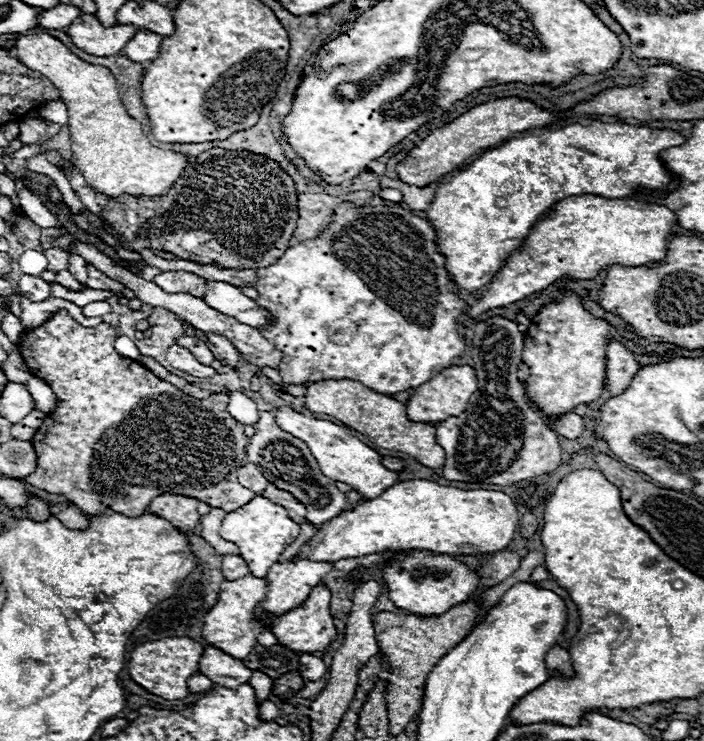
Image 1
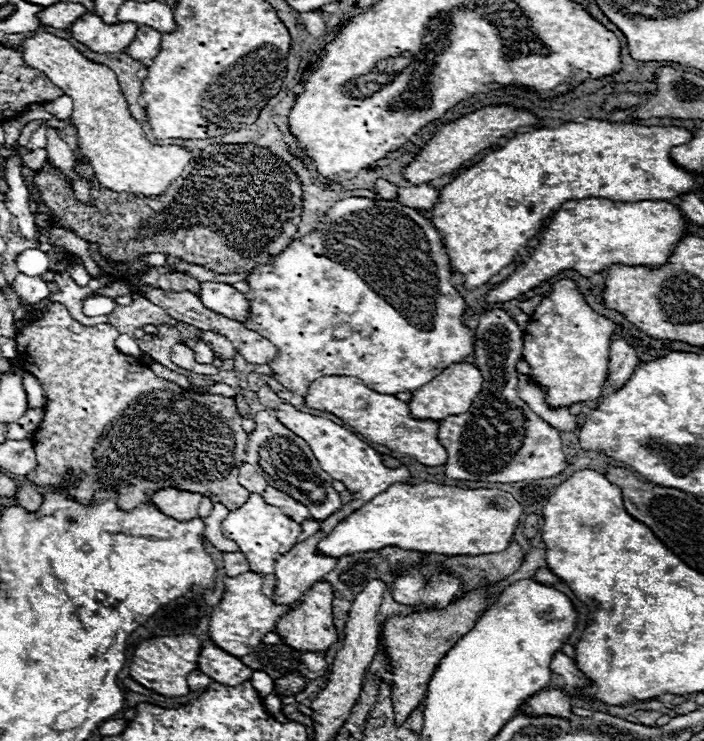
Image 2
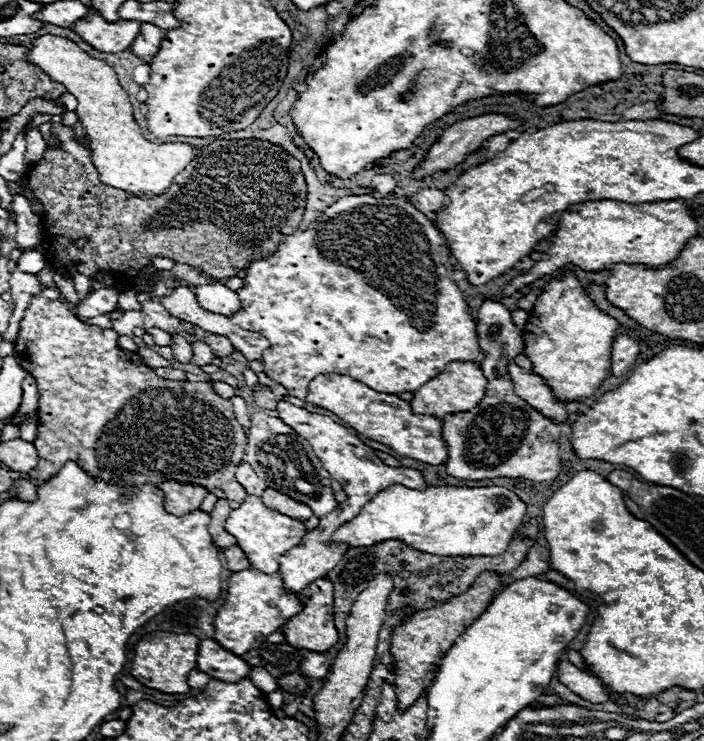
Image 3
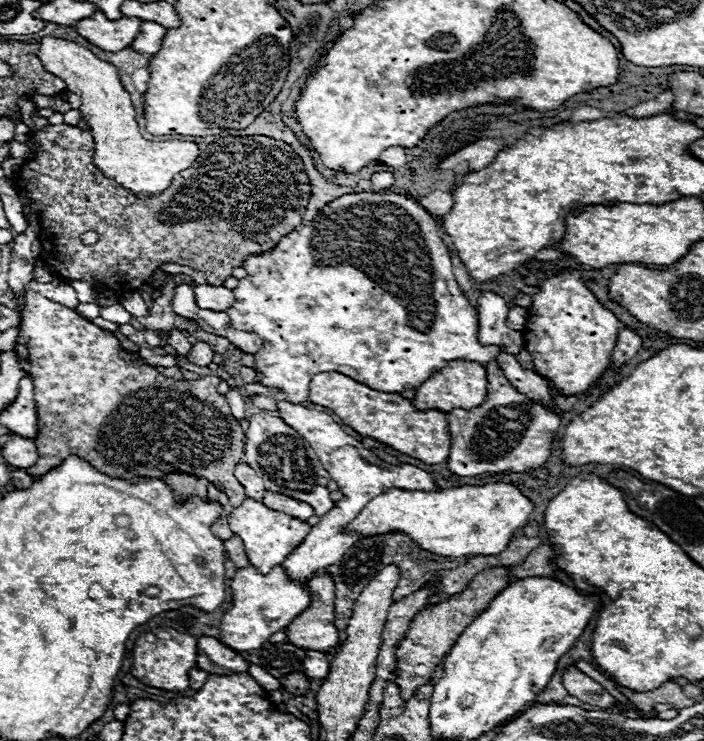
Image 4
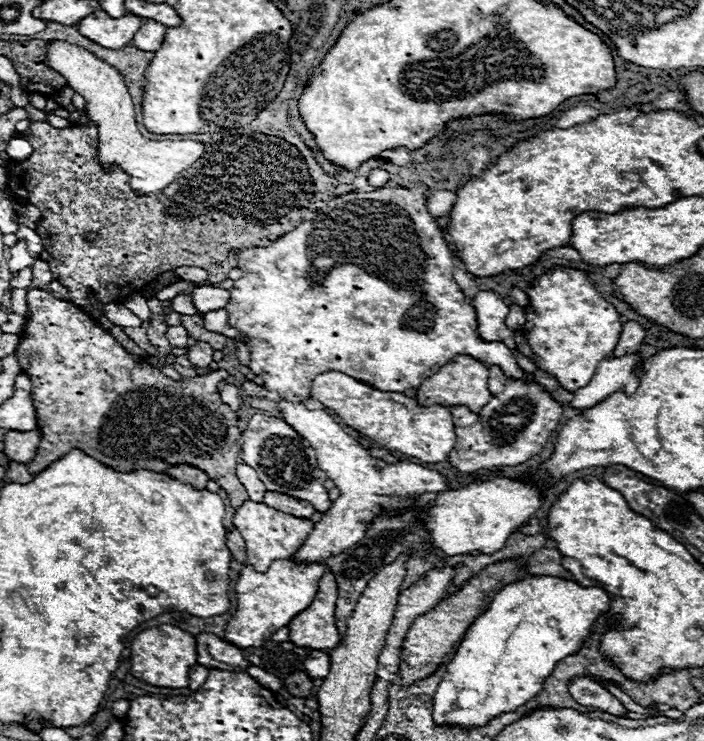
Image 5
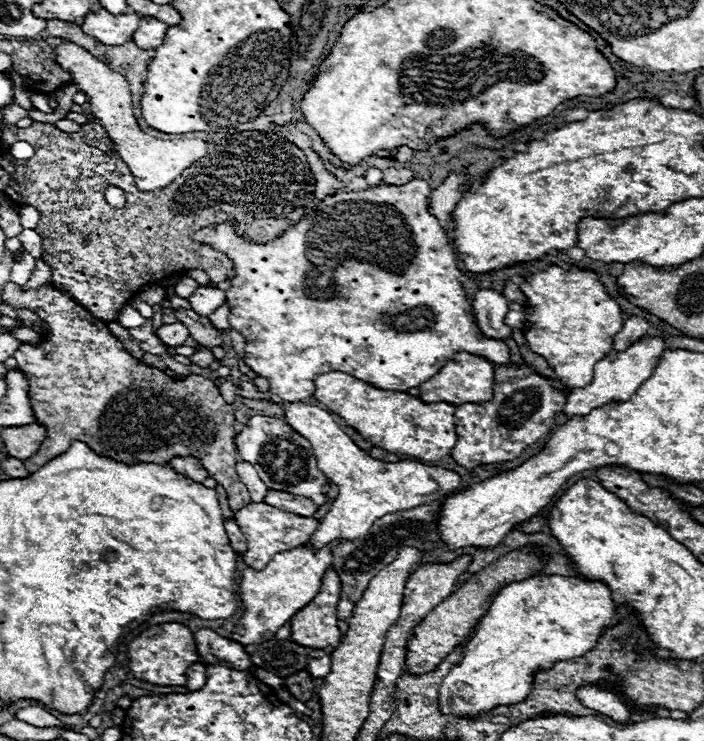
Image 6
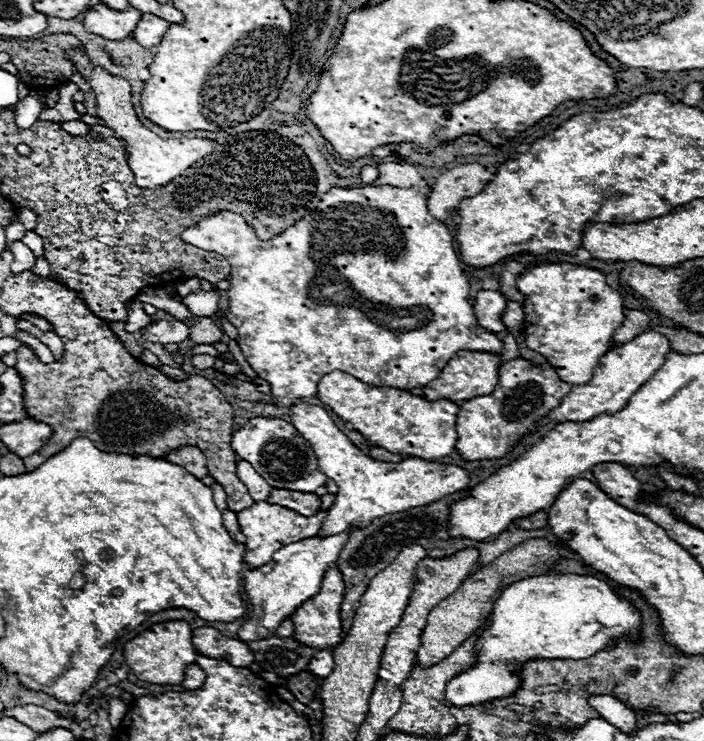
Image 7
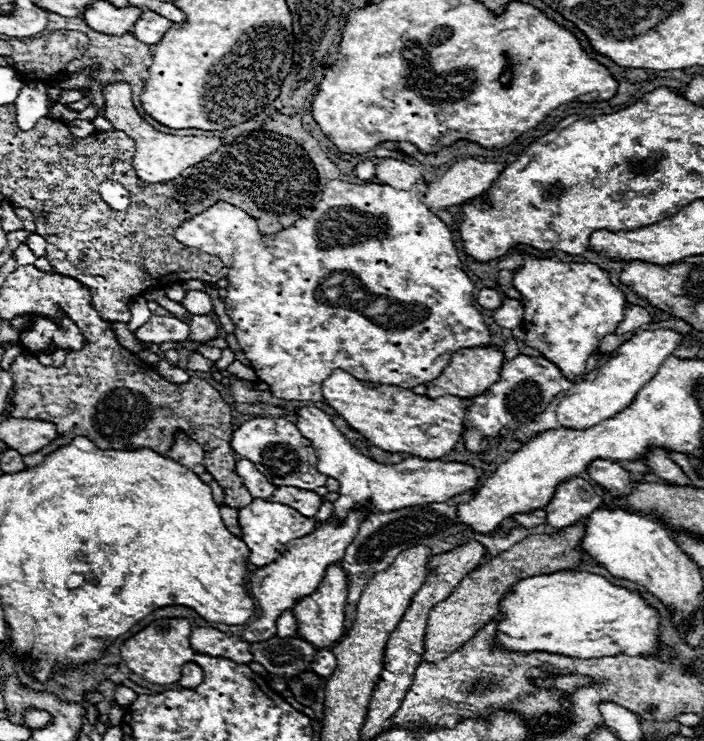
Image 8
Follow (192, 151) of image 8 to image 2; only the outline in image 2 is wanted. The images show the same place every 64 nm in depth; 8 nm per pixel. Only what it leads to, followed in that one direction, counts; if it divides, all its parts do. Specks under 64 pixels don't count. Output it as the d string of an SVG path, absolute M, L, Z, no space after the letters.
M46 32L36 34L22 42L20 52L28 66L42 70L74 100L72 124L78 128L78 152L88 158L96 180L100 180L104 188L130 192L134 196L160 196L192 160L190 150L184 150L182 146L150 144L128 110L114 70L84 58L68 40Z

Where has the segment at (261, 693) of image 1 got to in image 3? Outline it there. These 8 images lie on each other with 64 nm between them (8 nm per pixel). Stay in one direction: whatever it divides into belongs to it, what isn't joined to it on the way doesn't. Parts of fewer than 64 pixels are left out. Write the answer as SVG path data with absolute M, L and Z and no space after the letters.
M250 668L248 678L250 678L264 694L278 690L278 680L276 680L268 670L264 670L264 668Z

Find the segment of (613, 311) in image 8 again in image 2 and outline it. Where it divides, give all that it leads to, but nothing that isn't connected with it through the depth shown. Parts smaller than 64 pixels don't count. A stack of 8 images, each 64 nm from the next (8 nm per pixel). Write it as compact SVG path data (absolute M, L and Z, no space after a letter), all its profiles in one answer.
M572 278L552 284L548 296L530 314L524 332L524 360L532 366L530 376L546 390L546 400L554 408L568 408L576 402L596 400L608 378L610 338L616 324L598 316L580 294Z

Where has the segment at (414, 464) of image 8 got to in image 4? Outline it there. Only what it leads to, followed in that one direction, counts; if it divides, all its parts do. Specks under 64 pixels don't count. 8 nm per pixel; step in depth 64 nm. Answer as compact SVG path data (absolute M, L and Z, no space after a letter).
M278 402L278 412L280 418L296 428L296 432L300 432L300 436L304 436L304 440L308 440L308 444L314 448L320 464L324 466L324 470L330 474L330 478L338 484L340 492L344 494L342 500L334 502L332 512L320 516L320 522L316 526L312 526L310 534L304 538L304 542L282 562L282 566L286 568L288 576L294 580L304 580L306 576L310 576L312 572L322 572L326 570L330 564L338 562L342 558L342 554L354 546L358 542L358 532L344 532L344 528L362 512L362 508L374 500L376 496L384 494L390 488L400 488L400 490L424 490L424 492L432 492L432 490L440 490L438 484L434 482L434 476L418 466L412 464L386 464L384 460L380 460L378 456L374 456L370 450L366 450L362 446L362 442L358 442L356 438L348 436L340 424L336 424L332 420L330 414L326 412L318 412L318 410L310 410L304 408L300 404L292 404L292 402Z

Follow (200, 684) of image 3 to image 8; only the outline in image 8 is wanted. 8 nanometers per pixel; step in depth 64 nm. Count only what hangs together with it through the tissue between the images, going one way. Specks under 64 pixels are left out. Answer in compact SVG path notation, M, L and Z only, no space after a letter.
M188 662L182 668L182 678L178 680L178 684L184 688L196 688L198 684L202 684L202 680L204 680L202 668L196 662Z

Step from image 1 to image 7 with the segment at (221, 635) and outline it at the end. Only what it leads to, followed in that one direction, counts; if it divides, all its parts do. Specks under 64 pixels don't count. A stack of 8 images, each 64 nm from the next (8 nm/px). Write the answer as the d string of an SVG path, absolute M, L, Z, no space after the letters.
M350 530L342 532L340 536L312 536L308 540L300 540L296 544L288 544L286 548L280 548L272 562L244 572L244 590L248 596L248 602L252 606L250 618L244 620L242 628L238 630L238 640L242 642L256 642L264 640L276 634L276 628L284 618L288 618L302 602L318 594L322 586L324 572L334 566L334 562L340 556L340 550L350 538Z

